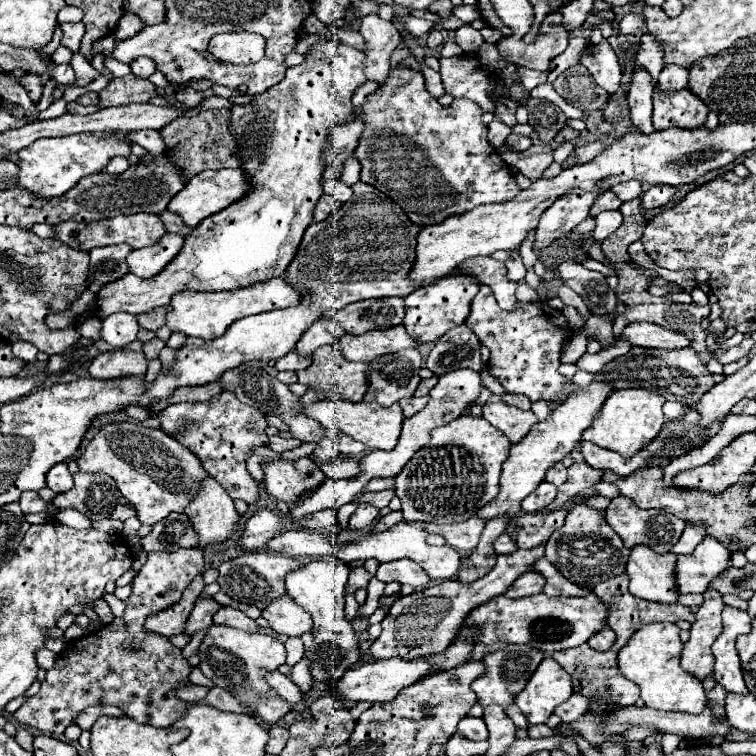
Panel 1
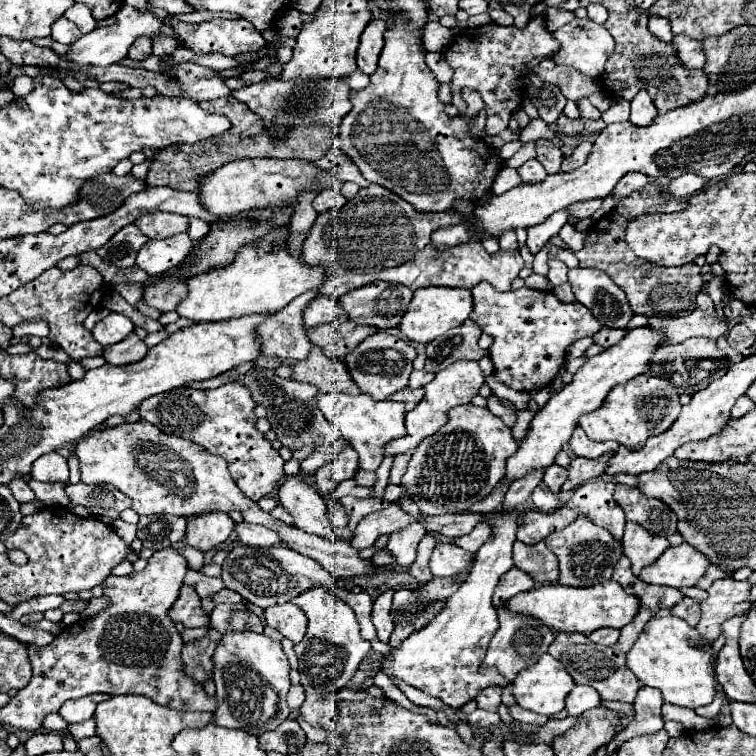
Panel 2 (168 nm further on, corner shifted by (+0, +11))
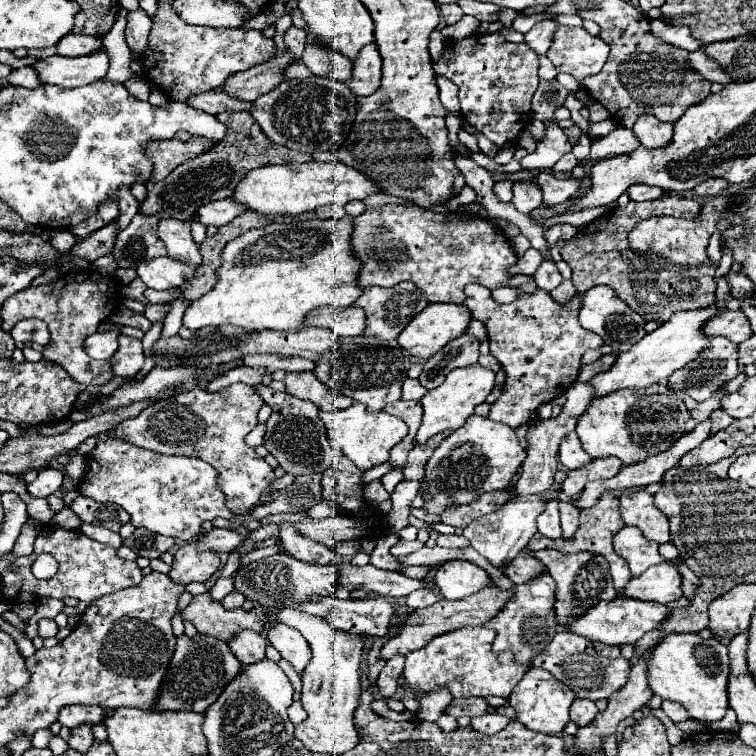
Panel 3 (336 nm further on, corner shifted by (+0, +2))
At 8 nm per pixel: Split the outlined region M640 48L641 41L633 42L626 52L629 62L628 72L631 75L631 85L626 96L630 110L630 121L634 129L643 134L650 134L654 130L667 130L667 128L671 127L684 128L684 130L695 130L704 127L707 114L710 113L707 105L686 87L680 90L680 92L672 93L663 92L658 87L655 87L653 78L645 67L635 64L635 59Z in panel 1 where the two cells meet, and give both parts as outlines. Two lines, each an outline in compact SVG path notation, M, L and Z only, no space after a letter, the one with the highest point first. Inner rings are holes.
M641 41L633 42L626 52L629 62L628 72L631 75L631 85L626 96L632 126L640 133L650 134L655 130L652 123L652 97L655 83L645 67L635 64L640 48Z
M658 87L653 91L652 123L657 131L671 127L684 130L704 127L709 113L707 105L686 87L672 93L663 92Z

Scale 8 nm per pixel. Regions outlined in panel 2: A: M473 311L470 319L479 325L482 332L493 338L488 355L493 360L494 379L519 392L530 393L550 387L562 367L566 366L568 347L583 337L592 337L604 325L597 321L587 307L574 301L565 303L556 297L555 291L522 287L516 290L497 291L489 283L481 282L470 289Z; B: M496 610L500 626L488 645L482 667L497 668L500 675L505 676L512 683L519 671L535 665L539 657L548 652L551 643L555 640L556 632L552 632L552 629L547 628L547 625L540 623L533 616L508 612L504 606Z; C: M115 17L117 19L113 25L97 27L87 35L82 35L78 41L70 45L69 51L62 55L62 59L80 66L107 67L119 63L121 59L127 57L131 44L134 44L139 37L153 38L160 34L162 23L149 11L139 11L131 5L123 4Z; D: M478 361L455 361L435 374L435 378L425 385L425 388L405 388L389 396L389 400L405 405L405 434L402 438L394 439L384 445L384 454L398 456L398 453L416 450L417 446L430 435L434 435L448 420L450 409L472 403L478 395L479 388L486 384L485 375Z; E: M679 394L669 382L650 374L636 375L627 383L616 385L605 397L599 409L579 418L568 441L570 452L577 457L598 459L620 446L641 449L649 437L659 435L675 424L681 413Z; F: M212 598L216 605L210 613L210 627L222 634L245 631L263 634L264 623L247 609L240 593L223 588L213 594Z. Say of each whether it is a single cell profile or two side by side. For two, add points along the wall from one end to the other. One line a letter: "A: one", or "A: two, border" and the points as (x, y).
A: one
B: one
C: one
D: two, border (424, 388), (422, 399), (406, 412)
E: two, border (578, 427), (592, 440), (603, 441), (610, 439), (619, 446)
F: two, border (243, 602), (229, 603), (216, 604)

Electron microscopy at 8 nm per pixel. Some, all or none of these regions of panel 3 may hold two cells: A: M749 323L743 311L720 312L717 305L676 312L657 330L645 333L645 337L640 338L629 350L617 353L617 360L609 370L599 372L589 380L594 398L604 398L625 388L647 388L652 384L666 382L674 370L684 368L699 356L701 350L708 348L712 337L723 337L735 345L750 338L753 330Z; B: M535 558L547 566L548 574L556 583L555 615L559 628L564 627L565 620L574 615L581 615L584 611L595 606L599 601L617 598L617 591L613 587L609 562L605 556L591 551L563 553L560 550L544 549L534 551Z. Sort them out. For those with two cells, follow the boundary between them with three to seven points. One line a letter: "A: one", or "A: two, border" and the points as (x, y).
A: two, border (720, 312), (712, 315), (700, 328), (701, 332), (709, 339)
B: one

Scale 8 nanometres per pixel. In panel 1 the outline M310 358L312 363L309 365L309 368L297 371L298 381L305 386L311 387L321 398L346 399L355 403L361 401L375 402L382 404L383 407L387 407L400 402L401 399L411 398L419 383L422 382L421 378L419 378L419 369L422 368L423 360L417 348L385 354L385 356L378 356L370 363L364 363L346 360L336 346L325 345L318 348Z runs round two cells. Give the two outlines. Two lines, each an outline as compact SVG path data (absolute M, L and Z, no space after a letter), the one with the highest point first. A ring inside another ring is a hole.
M325 345L318 348L310 358L312 363L309 365L309 368L297 371L298 381L301 384L311 387L321 398L328 397L333 400L346 399L355 403L364 401L365 393L368 390L368 363L346 360L334 345Z
M417 348L378 356L368 363L368 390L364 401L391 406L411 398L419 383L423 360Z

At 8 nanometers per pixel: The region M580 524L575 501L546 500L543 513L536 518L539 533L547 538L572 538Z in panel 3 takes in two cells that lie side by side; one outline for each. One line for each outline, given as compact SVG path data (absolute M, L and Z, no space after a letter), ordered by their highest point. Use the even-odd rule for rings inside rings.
M555 499L546 500L543 513L536 518L536 525L539 533L547 536L547 538L562 537L558 502Z
M556 500L560 513L560 524L562 527L562 537L572 538L580 524L580 509L577 508L575 501Z

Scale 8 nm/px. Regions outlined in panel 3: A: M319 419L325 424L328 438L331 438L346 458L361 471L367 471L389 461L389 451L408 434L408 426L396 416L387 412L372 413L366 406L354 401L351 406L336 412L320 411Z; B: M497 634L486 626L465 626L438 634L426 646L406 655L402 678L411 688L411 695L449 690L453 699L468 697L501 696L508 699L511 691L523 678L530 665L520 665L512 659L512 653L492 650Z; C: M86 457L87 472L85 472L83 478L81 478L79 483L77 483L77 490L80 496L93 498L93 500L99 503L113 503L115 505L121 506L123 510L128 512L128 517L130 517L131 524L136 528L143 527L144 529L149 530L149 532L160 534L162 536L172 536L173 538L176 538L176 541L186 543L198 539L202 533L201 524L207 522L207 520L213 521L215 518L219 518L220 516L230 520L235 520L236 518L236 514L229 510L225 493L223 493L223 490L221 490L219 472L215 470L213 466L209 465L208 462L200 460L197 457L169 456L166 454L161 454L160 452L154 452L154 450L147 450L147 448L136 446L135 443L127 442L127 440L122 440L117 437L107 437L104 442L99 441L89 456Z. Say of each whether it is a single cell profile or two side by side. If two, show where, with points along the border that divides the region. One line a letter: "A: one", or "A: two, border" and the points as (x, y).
A: one
B: one
C: one

